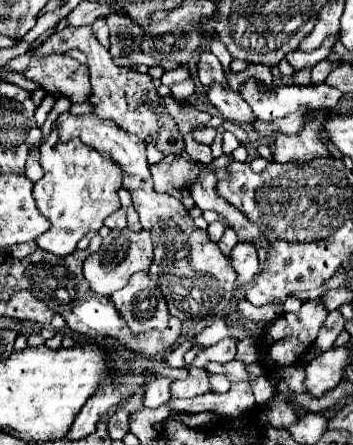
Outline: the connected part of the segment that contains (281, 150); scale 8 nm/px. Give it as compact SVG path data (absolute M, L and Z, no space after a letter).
M315 117L315 121L307 121L303 131L297 137L275 137L275 161L287 163L287 161L307 161L313 157L329 157L327 145L319 141L319 133L323 129L323 117Z

